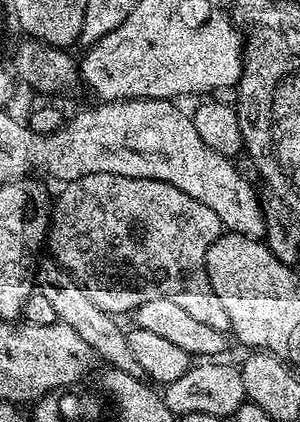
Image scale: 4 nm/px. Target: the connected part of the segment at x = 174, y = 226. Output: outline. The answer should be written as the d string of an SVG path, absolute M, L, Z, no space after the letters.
M90 173L86 177L75 179L63 189L65 191L61 193L57 203L55 200L54 210L50 215L51 230L48 232L46 247L47 250L56 251L52 253L55 255L57 265L74 276L77 283L86 289L90 301L94 301L94 305L98 305L98 309L117 317L124 317L127 311L128 314L134 313L139 307L146 305L146 301L173 299L178 301L178 305L182 305L182 309L187 309L196 320L203 321L204 324L222 332L229 330L230 316L226 313L226 308L223 307L218 293L214 293L214 285L210 285L210 277L206 269L206 253L210 249L210 245L214 245L214 241L222 233L222 224L218 213L214 213L214 209L202 205L202 201L194 201L194 197L182 193L182 189L174 189L174 185L169 183L154 181L153 179L139 179L138 177L118 177L110 173Z

